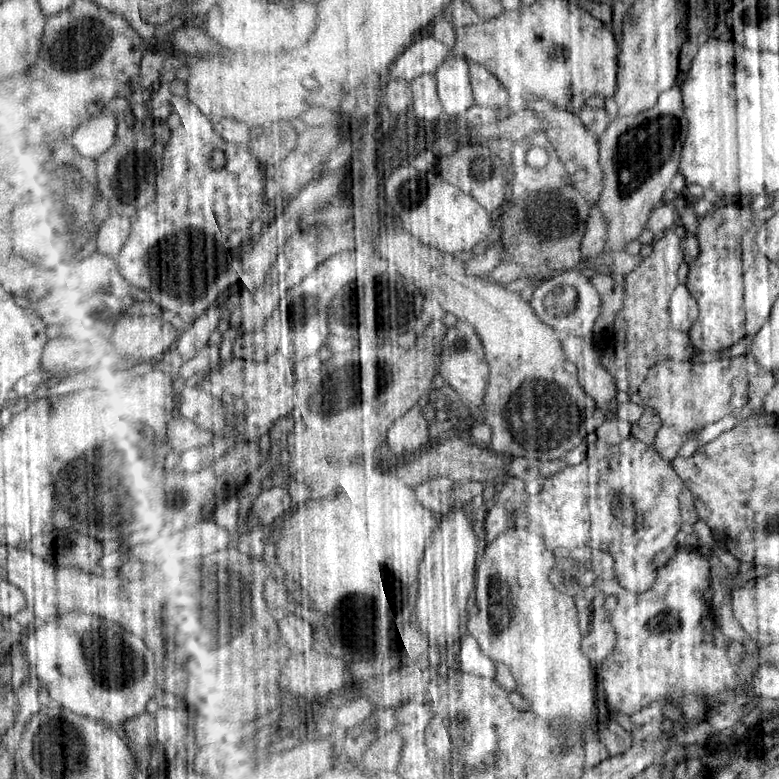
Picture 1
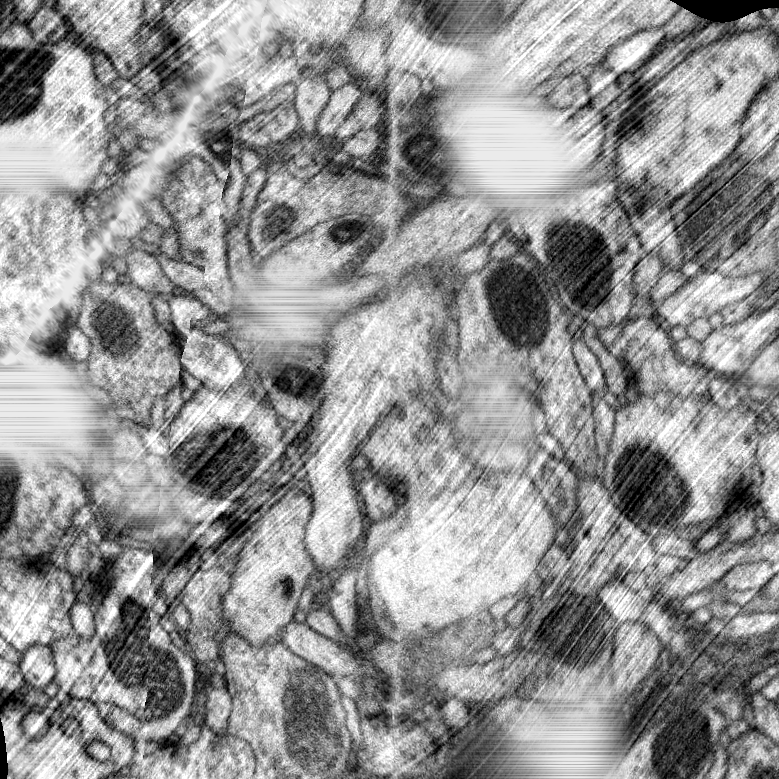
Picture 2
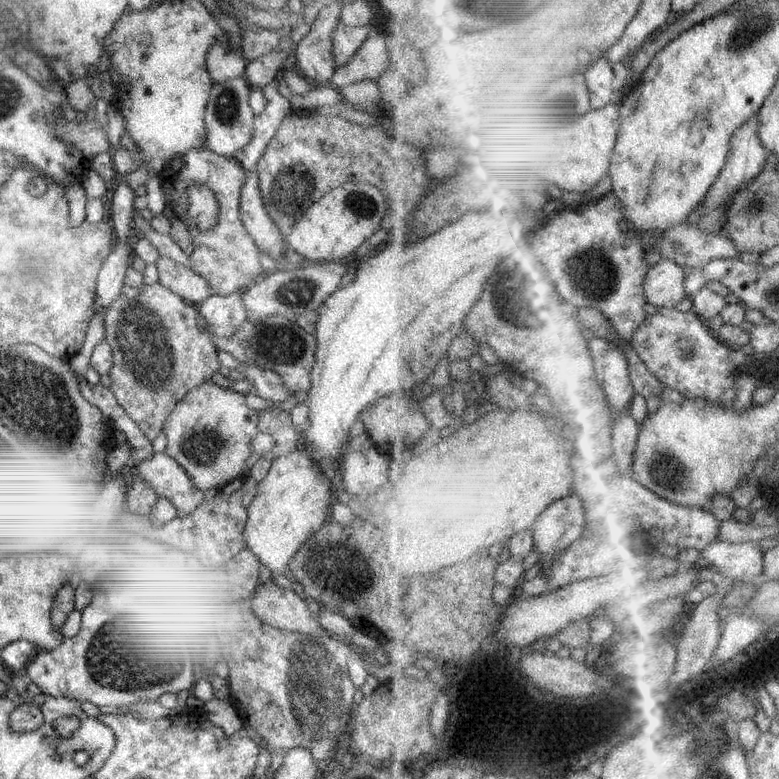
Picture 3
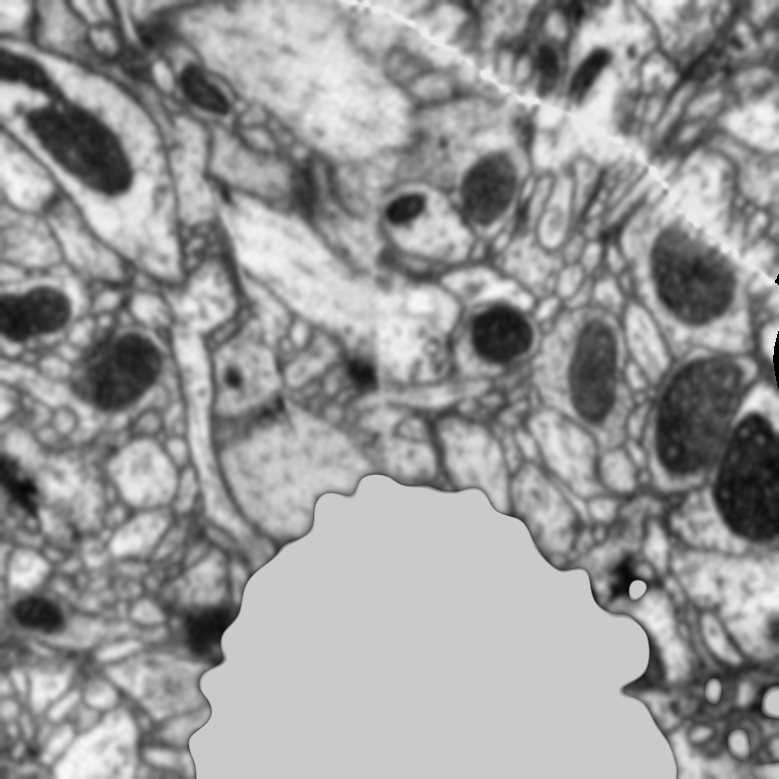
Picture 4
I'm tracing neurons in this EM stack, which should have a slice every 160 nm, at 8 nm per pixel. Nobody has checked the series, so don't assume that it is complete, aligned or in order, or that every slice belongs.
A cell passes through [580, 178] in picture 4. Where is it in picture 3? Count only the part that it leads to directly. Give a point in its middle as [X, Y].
[227, 260]

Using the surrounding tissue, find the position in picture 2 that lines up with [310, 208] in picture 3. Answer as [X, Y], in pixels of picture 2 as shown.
[294, 242]

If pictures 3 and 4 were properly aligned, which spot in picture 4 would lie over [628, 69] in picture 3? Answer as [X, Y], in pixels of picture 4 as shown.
[152, 106]

